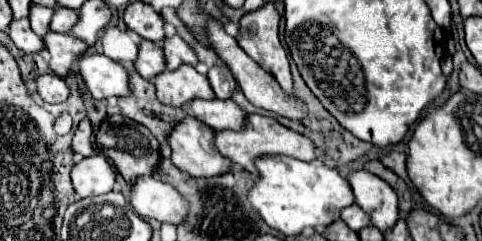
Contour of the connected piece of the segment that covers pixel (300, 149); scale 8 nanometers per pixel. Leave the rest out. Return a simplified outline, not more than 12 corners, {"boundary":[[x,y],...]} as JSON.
{"boundary":[[248,114],[242,130],[220,130],[224,158],[256,174],[254,158],[314,160],[314,142],[274,118]]}

